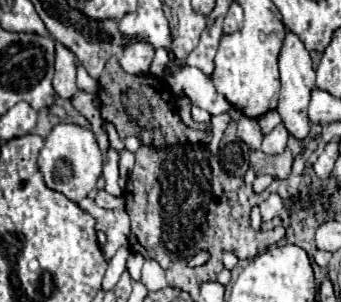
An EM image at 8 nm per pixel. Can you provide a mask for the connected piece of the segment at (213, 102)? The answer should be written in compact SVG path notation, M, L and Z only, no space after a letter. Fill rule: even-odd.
M172 66L166 72L166 82L170 84L172 92L184 92L192 100L192 104L200 106L212 116L228 112L232 108L230 102L216 92L212 80L206 78L206 74L202 74L198 68Z

